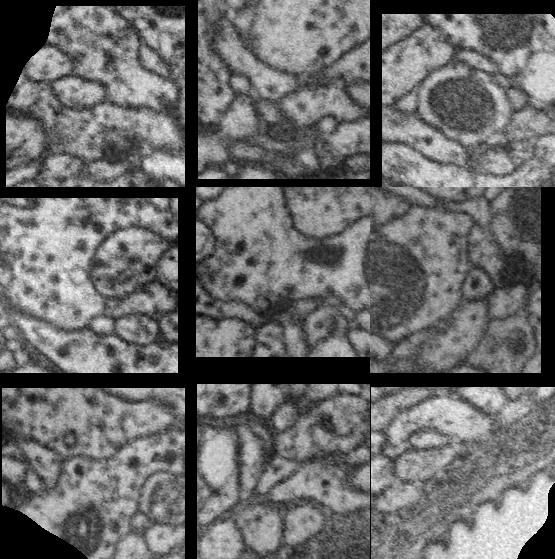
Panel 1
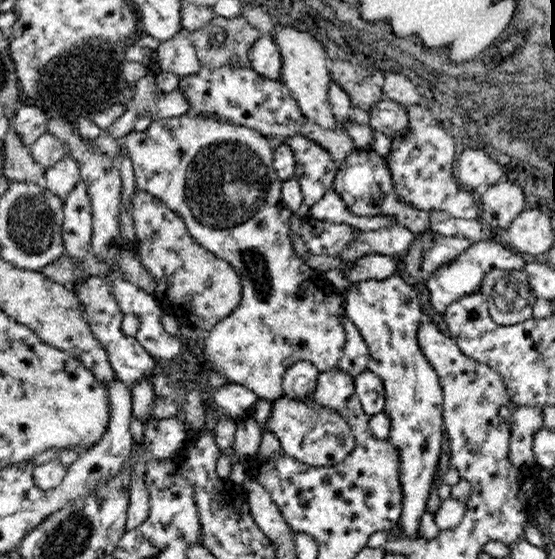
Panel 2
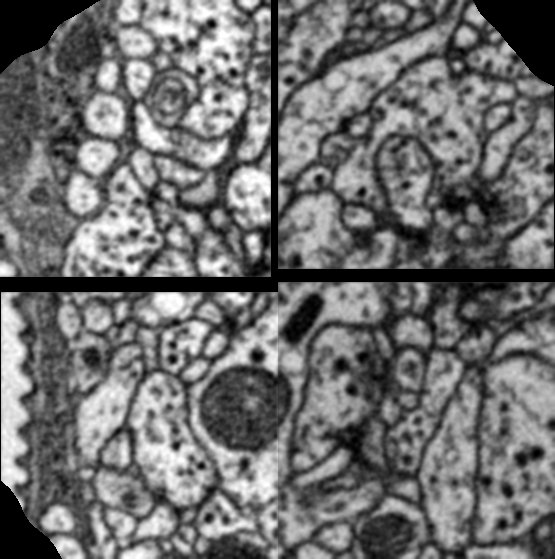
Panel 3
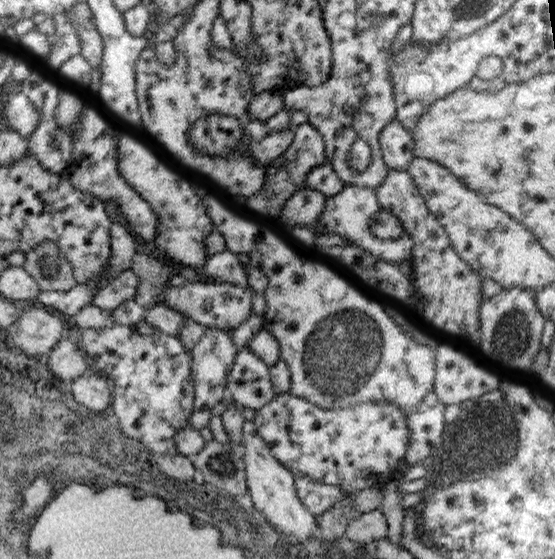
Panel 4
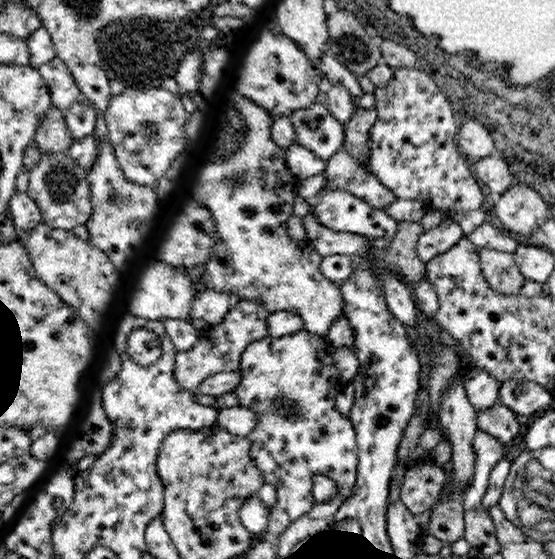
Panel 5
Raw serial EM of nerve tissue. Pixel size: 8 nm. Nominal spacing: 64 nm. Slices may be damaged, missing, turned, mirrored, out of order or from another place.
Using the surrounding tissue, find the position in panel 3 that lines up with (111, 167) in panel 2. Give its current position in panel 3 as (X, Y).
(294, 505)

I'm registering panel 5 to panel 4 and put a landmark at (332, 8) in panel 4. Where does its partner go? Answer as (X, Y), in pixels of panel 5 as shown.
(152, 497)

